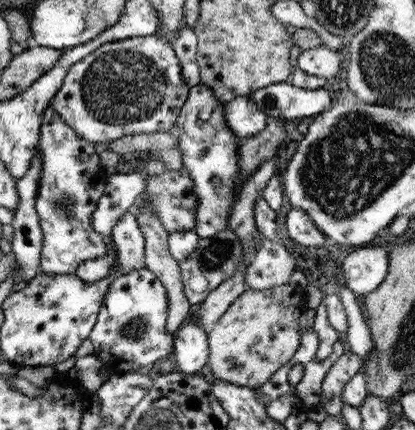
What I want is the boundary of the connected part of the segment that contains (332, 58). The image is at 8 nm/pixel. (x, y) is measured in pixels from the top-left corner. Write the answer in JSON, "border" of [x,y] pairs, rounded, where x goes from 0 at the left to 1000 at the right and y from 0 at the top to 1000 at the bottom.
{"border":[[[786,107],[730,116],[718,133],[718,158],[745,174],[798,186],[812,179],[822,156],[817,121]]]}

